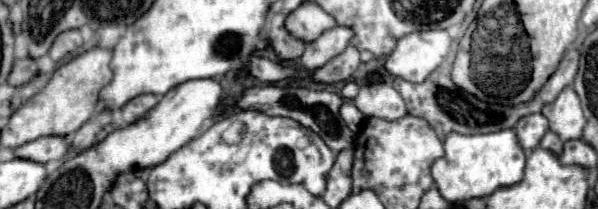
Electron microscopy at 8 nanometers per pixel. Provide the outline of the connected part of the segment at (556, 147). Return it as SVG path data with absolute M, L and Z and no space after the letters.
M548 131L546 135L544 135L544 139L540 141L540 147L544 147L544 149L548 149L548 151L552 151L554 155L560 155L560 151L562 151L562 141L558 139L558 135L554 135L552 131Z

